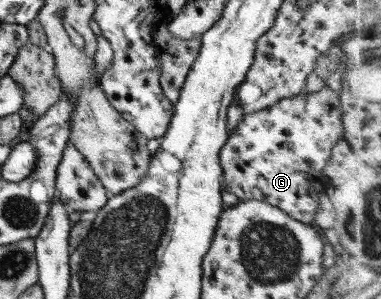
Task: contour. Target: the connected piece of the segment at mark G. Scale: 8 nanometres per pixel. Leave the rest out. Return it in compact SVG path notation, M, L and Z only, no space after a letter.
M331 87L313 93L301 91L296 96L283 98L272 106L243 114L233 132L228 132L226 142L218 151L221 166L221 186L238 199L258 199L278 207L298 222L313 224L317 198L328 187L325 164L330 148L336 140L342 139L341 110L338 106L338 92Z

